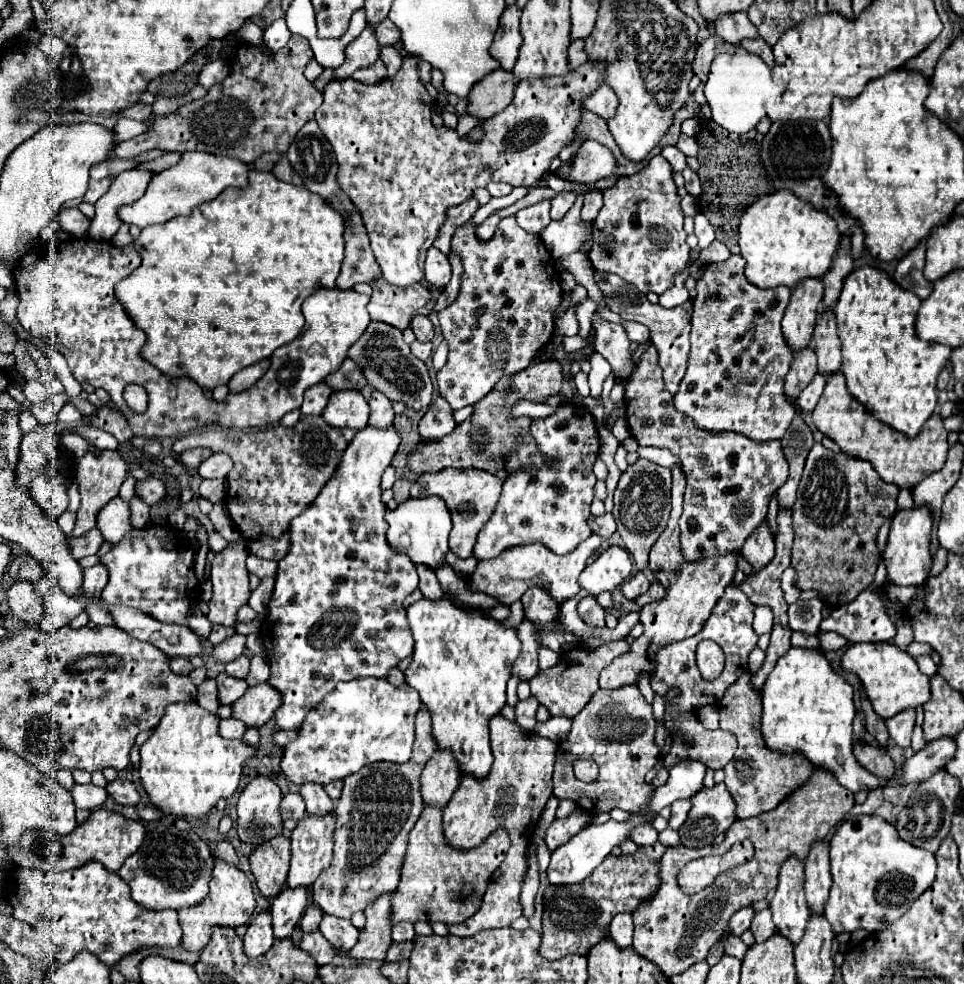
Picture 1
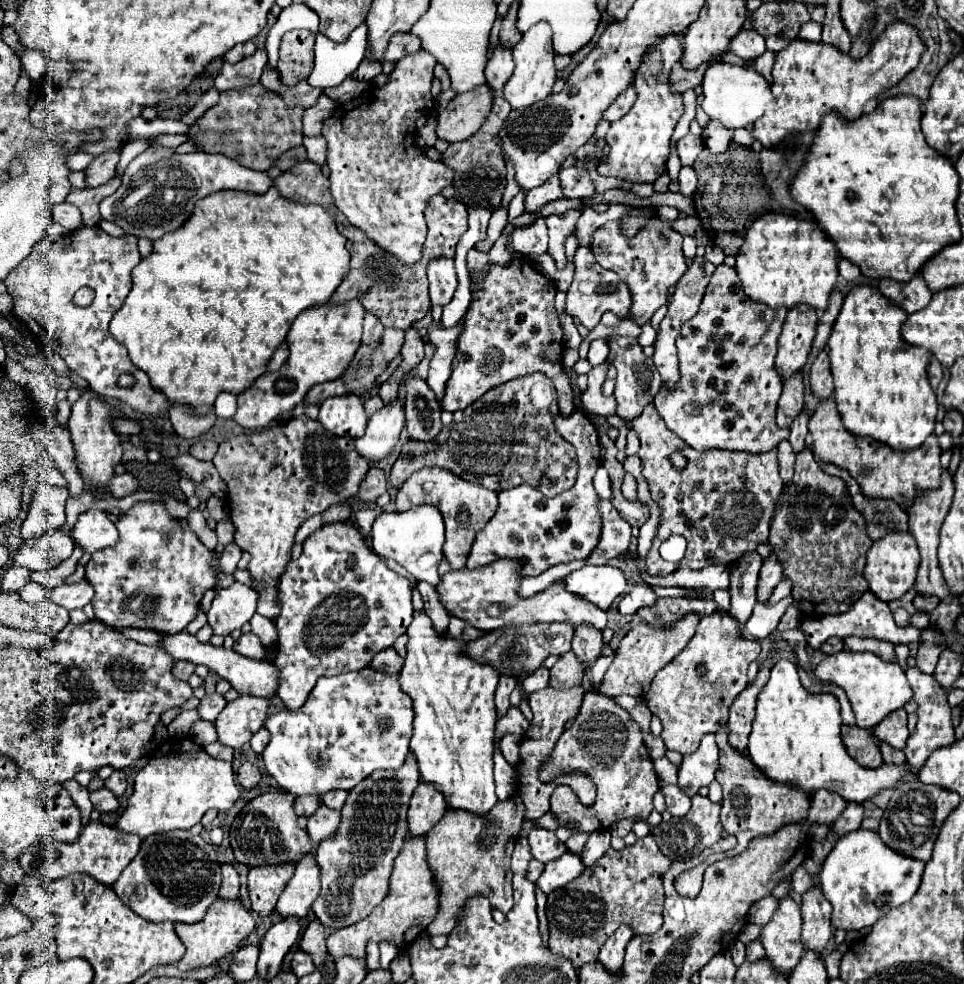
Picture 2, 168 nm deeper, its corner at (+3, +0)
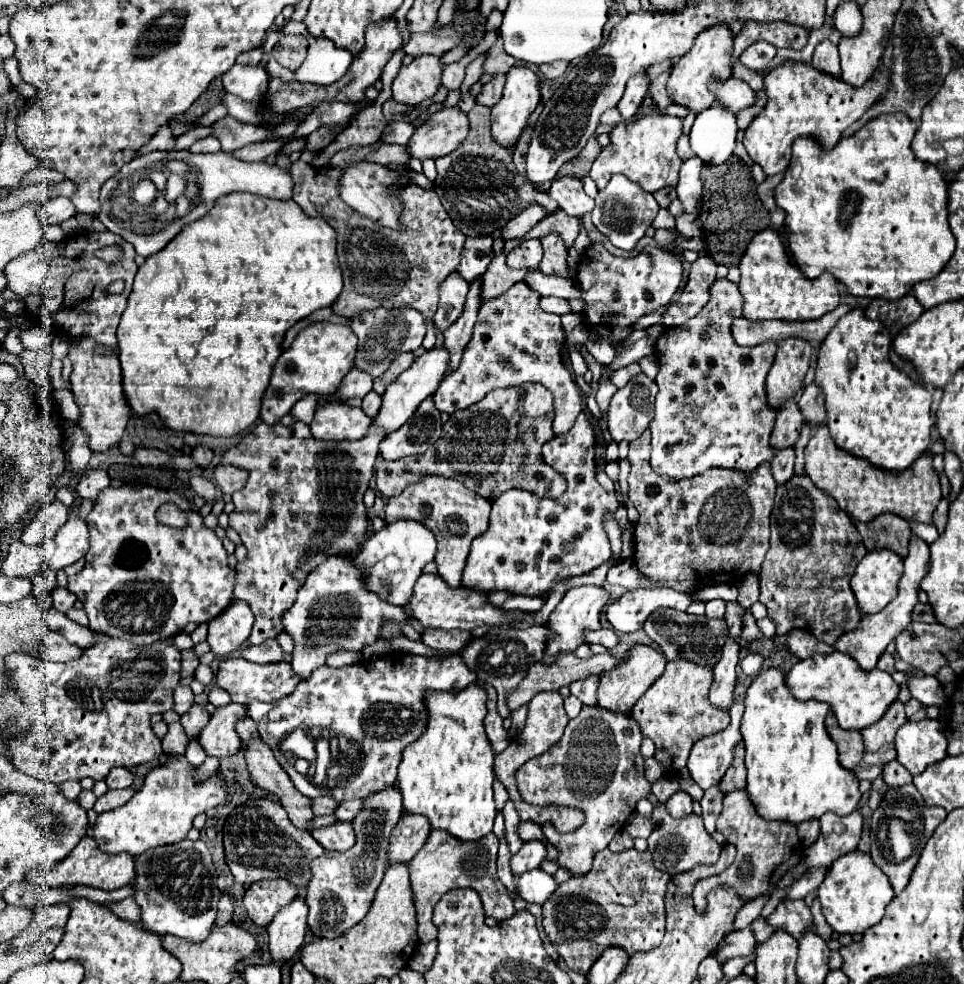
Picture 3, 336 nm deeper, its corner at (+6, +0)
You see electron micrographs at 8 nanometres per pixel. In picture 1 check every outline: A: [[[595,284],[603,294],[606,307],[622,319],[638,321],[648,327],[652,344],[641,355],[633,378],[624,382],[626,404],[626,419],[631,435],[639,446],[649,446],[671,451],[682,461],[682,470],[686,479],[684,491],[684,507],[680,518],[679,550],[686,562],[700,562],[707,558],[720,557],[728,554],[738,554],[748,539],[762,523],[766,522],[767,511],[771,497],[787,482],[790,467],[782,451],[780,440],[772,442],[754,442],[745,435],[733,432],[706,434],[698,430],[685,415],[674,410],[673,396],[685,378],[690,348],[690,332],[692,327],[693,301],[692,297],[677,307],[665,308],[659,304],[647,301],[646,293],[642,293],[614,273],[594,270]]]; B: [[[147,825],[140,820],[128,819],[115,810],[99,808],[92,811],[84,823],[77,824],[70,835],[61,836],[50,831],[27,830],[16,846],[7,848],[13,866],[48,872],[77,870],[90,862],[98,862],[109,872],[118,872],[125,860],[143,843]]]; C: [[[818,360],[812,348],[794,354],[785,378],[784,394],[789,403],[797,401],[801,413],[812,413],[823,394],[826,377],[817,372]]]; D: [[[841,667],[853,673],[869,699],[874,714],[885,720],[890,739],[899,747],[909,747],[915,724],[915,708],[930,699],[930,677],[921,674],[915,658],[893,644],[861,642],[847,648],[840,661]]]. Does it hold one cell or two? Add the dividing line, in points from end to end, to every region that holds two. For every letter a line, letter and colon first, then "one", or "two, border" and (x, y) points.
A: two, border (653, 344), (663, 384), (672, 396)
B: one
C: two, border (815, 373), (812, 380), (798, 394), (797, 400)
D: two, border (914, 708), (904, 708), (885, 720)

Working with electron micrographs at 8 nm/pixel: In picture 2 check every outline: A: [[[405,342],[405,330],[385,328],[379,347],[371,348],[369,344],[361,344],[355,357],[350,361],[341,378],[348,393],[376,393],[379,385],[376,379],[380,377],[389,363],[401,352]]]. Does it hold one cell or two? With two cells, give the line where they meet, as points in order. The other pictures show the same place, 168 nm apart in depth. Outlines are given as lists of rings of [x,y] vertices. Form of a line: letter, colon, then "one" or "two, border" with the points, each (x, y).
A: one

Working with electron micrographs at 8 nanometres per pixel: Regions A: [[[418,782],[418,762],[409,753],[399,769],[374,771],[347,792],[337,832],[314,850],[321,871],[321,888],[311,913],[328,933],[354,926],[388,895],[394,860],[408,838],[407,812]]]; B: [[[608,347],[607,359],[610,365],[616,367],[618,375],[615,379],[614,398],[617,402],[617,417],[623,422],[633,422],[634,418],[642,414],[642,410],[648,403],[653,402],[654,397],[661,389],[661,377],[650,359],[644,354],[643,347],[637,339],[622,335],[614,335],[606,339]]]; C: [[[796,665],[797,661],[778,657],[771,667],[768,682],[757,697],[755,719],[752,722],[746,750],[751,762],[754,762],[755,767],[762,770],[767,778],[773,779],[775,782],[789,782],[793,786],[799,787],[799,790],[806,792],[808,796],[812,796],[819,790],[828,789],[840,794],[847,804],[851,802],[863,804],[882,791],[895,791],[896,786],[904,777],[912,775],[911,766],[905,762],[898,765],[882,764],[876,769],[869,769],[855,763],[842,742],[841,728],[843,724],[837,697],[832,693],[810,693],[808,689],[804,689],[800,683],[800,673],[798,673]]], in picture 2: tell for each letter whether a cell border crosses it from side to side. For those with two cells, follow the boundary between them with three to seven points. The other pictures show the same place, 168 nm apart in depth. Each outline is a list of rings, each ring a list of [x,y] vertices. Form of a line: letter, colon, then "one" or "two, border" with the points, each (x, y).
A: one
B: one
C: one

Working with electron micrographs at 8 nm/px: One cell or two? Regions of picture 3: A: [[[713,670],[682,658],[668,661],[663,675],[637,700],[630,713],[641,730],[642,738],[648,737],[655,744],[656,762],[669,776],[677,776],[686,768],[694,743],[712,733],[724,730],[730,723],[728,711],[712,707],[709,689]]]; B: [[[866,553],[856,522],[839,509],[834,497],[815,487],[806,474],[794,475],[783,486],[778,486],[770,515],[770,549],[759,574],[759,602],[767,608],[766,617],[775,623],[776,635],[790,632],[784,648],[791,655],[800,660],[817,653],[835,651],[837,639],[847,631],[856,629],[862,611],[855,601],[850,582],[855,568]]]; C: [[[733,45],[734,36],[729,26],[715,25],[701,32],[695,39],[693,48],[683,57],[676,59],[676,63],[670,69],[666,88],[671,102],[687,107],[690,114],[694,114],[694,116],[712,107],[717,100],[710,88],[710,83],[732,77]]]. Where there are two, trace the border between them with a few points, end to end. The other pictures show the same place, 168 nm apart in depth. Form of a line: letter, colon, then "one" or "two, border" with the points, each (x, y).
A: one
B: two, border (790, 632), (793, 629), (807, 630), (819, 641), (833, 646)
C: one

